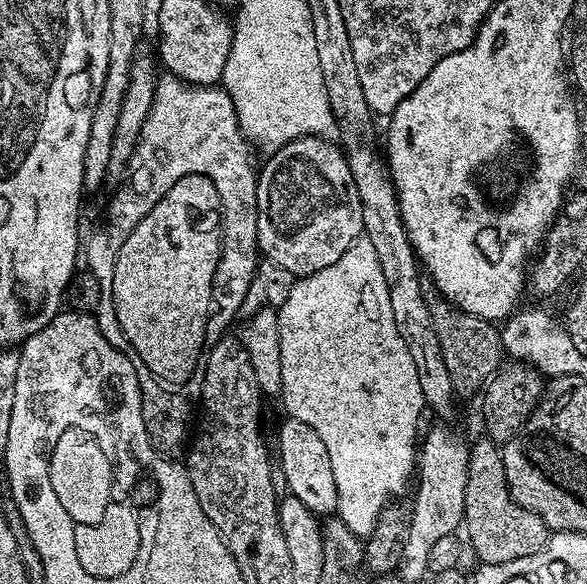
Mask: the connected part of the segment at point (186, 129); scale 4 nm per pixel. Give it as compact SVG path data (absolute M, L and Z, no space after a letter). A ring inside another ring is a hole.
M170 73L156 78L153 105L143 122L135 154L131 156L130 170L122 180L123 187L116 189L103 224L100 222L94 228L85 247L86 266L97 277L104 301L113 297L113 269L121 245L125 245L129 233L137 229L141 217L165 197L163 167L187 167L188 175L208 175L213 185L217 185L221 250L213 277L211 312L205 325L205 337L208 344L214 345L228 334L227 326L236 322L241 301L252 294L261 262L257 237L257 167L251 164L250 150L248 140L239 130L233 101L226 91L215 85L184 83Z

